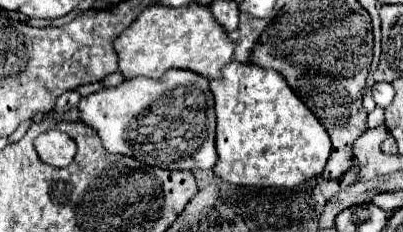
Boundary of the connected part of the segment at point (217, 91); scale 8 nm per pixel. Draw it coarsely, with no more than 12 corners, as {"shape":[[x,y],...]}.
{"shape":[[277,71],[209,85],[233,185],[321,175],[329,135]]}

